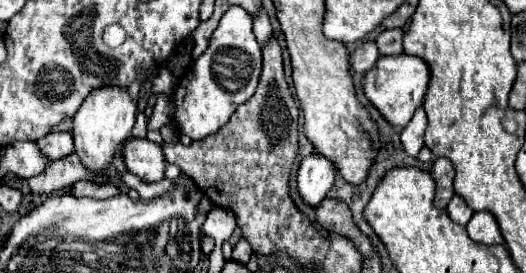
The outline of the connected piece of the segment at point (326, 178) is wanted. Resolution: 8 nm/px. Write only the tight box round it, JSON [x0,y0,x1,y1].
[298,154,336,206]

